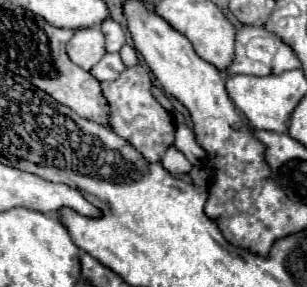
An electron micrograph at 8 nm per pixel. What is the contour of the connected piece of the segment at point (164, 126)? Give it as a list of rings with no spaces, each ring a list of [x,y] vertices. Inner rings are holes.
[[[140,60],[136,66],[126,68],[114,82],[102,82],[102,94],[110,106],[110,128],[118,136],[126,138],[148,162],[158,162],[174,144],[174,124],[170,112],[164,110],[154,98],[150,80],[150,68],[146,66],[146,62]]]

